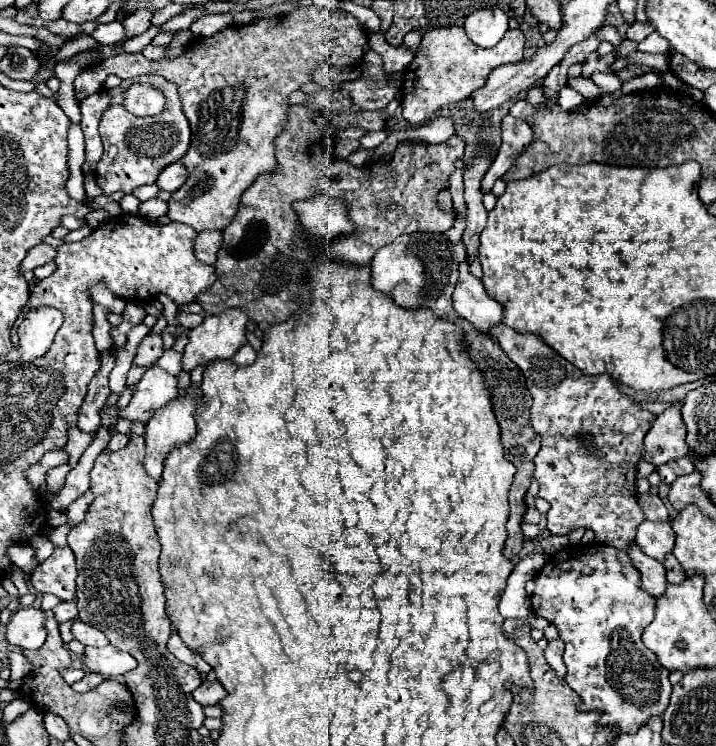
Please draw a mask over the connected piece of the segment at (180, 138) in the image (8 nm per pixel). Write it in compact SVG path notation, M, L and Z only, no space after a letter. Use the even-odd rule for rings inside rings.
M137 76L135 80L123 80L117 88L109 88L107 94L111 94L111 106L105 110L99 124L105 156L97 164L95 180L105 194L113 194L119 190L125 194L133 194L135 188L143 184L153 184L165 166L185 156L191 142L189 120L185 118L185 112L181 108L177 86L167 80L161 80L159 76ZM133 82L149 82L149 84L155 84L159 90L163 90L167 104L159 116L137 118L125 112L125 108L121 106L125 84L133 84Z

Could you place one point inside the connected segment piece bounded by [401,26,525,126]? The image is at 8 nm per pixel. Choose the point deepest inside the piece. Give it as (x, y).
(448, 67)

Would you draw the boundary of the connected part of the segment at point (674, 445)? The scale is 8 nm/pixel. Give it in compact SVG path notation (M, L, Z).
M673 402L651 422L651 428L643 440L643 460L651 462L653 466L661 466L685 456L689 452L685 434L687 430L681 420L681 402Z

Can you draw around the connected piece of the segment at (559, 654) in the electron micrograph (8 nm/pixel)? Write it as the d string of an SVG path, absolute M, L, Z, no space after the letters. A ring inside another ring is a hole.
M561 638L557 640L551 640L547 650L545 650L545 658L547 658L547 664L555 670L555 674L559 678L563 678L567 674L567 668L563 664L563 652L565 652L565 642Z

